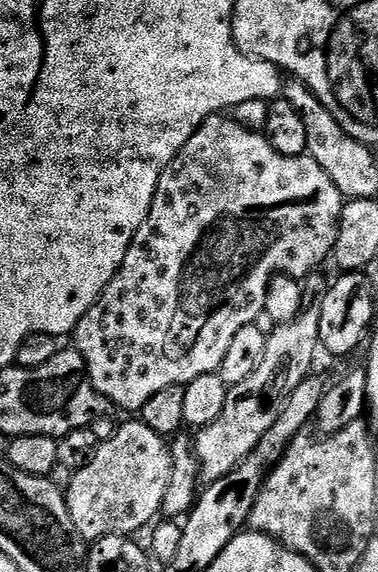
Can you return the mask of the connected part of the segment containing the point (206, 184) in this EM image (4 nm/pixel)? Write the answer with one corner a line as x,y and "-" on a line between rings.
224,114
214,115
202,122
200,129
190,138
190,142
182,146
174,162
166,166
158,182
150,214
146,222
142,222
138,234
134,234
134,242
130,242
118,274
114,274
98,302
94,302
90,310
86,310
82,322
78,322
76,327
74,347
82,354
88,367
88,377
98,394
102,394
109,405
117,404
118,407
136,414
142,406
146,406
146,402
150,402
150,398
154,398
154,394
166,390
166,386
187,386
194,382
194,378
202,378
211,372
219,373
222,358
226,358
226,349
238,335
238,330
254,324
258,316
265,312
268,287
274,277
305,278
304,276
310,275
324,259
328,260
333,255
339,236
340,215
343,214
345,203
345,197
341,196
338,186
330,182
330,174
326,174
326,170
322,170
322,166
318,166
318,162
311,156
278,154
278,150
274,150
274,146
268,141
267,135
246,130
237,120

